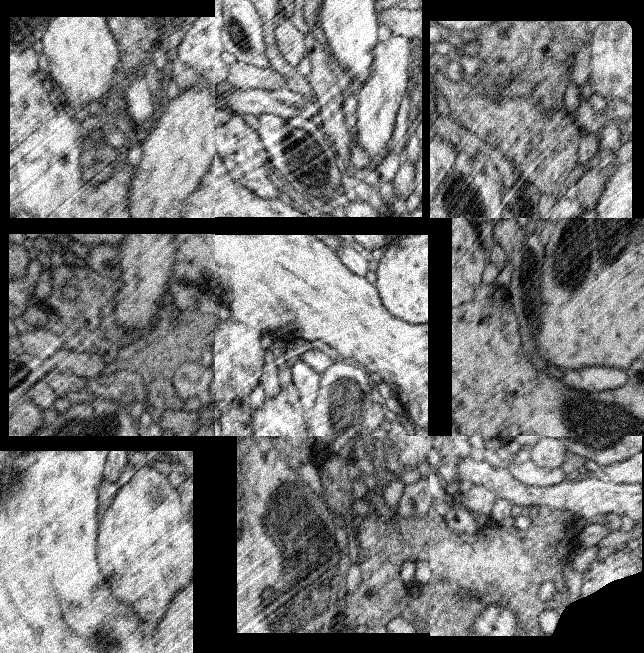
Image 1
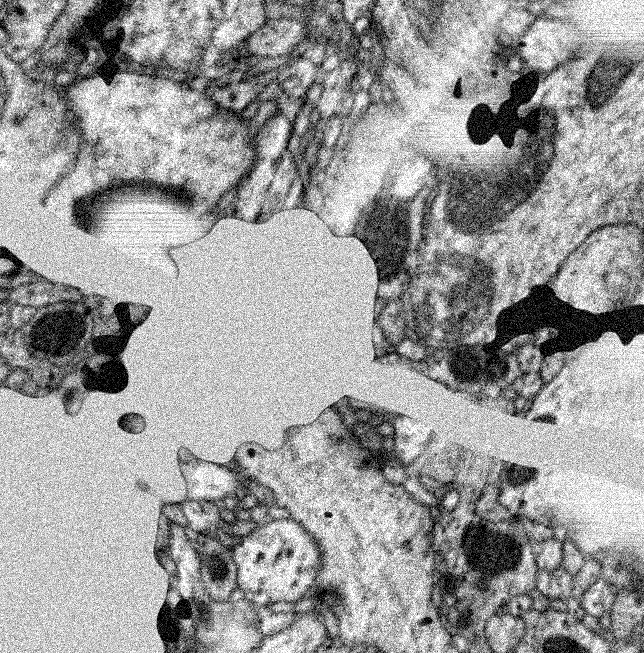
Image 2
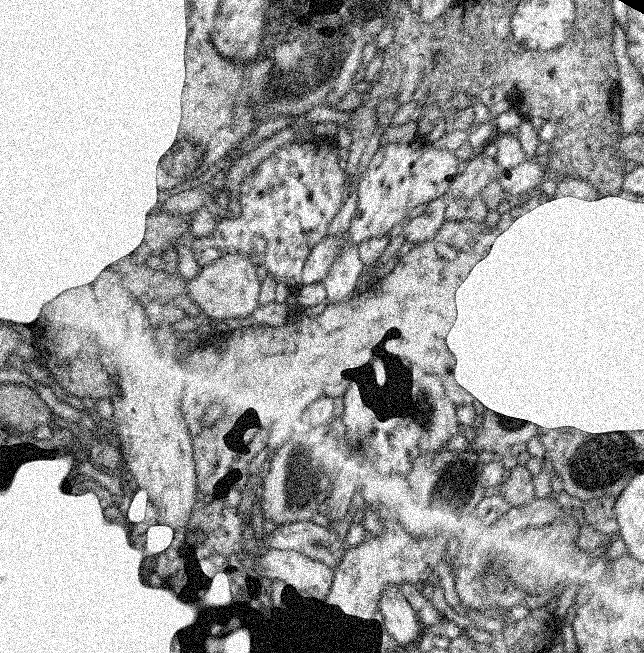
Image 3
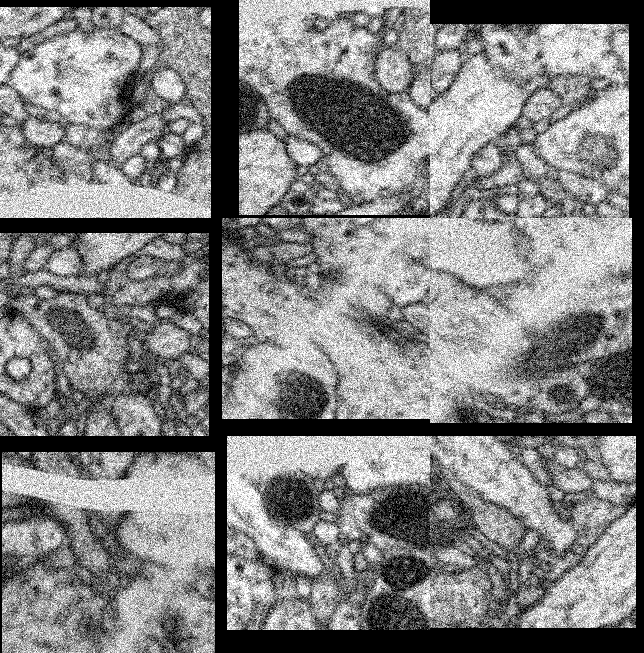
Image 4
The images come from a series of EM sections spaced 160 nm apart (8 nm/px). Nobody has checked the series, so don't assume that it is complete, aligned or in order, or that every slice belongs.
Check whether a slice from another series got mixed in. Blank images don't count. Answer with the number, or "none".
none

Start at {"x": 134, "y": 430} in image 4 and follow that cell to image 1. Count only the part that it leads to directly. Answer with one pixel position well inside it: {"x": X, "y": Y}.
{"x": 284, "y": 103}

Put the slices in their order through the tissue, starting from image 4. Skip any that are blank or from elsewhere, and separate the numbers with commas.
4, 3, 1, 2

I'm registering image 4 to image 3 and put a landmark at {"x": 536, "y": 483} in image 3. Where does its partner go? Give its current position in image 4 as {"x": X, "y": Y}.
{"x": 342, "y": 579}

